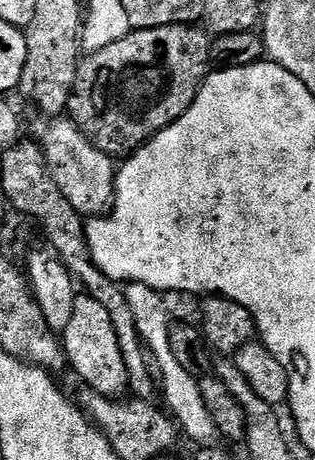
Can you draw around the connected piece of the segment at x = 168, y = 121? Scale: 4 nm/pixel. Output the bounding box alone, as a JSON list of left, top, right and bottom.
[67,24,213,156]

